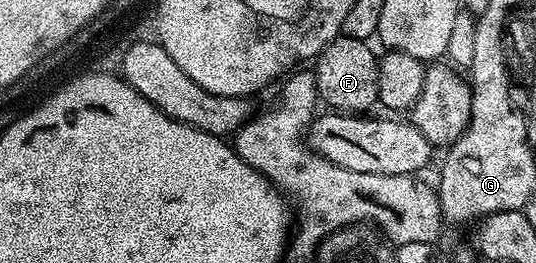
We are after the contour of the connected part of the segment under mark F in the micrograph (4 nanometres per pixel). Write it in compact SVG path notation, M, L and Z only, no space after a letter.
M341 34L329 47L324 48L314 60L316 87L320 98L336 113L368 113L378 103L378 85L380 84L380 65L378 55L368 48L363 39L351 39Z

